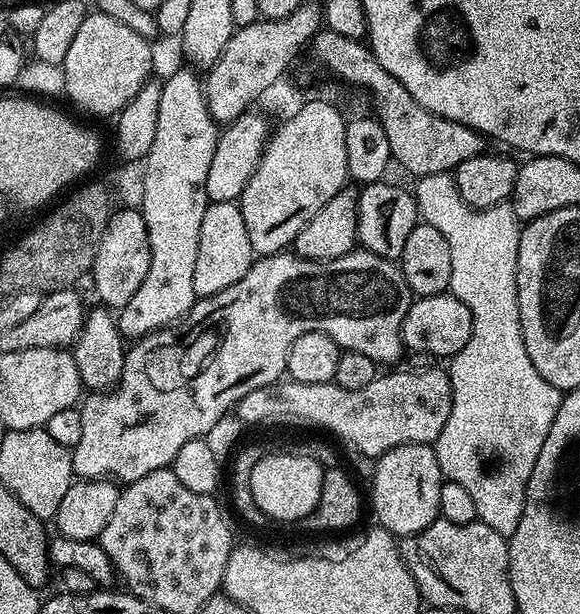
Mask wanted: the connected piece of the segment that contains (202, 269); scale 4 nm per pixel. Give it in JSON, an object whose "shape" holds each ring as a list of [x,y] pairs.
{"shape":[[[210,201],[204,211],[204,223],[200,223],[200,247],[196,250],[196,272],[192,274],[195,298],[211,297],[216,291],[224,291],[224,287],[232,287],[232,283],[240,283],[255,260],[241,204]]]}

